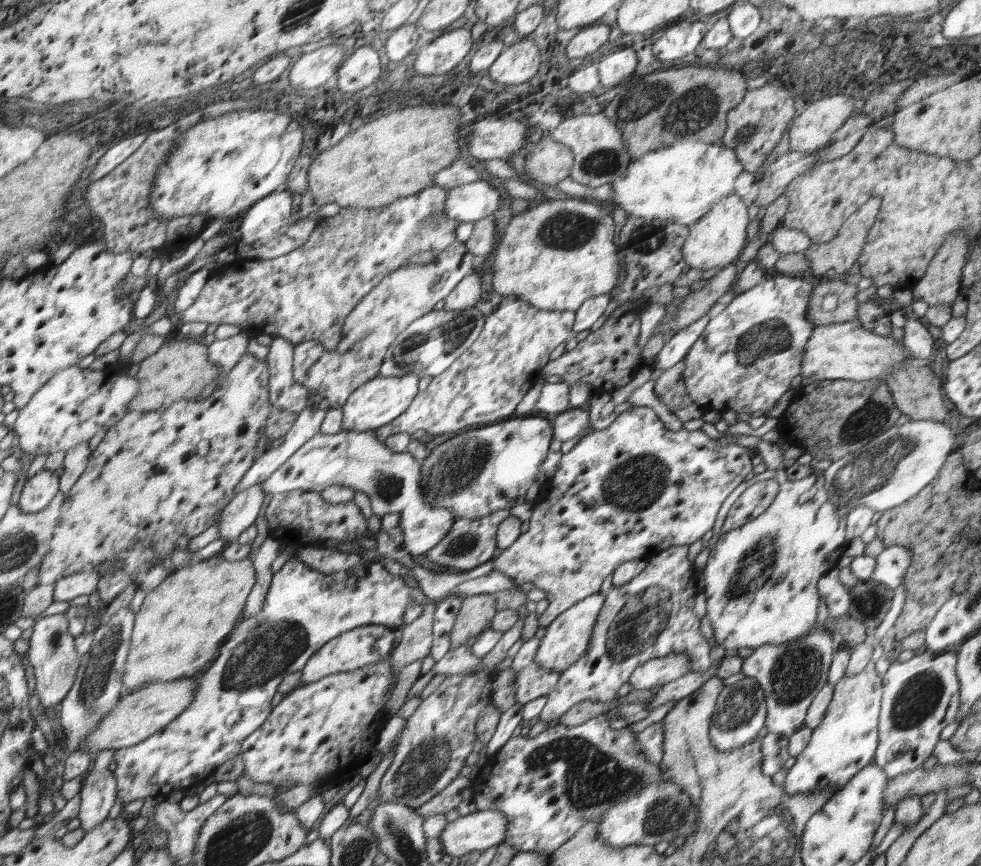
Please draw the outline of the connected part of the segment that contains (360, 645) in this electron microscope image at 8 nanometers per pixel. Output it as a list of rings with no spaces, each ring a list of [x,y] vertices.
[[[364,625],[348,630],[347,633],[342,633],[340,637],[328,641],[314,657],[311,657],[307,666],[304,666],[301,671],[301,684],[316,682],[334,673],[354,671],[374,662],[388,661],[391,658],[392,648],[394,648],[394,634],[392,634],[392,627],[390,626]]]

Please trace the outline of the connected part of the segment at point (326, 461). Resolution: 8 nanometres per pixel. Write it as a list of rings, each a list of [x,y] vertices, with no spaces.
[[[340,430],[332,436],[316,432],[264,481],[264,494],[274,497],[274,494],[290,493],[296,489],[320,493],[327,486],[336,484],[366,493],[375,516],[382,518],[386,514],[400,513],[399,526],[404,533],[402,548],[412,557],[425,554],[438,545],[458,520],[454,510],[433,508],[426,501],[420,485],[420,461],[407,450],[390,450],[372,430]]]

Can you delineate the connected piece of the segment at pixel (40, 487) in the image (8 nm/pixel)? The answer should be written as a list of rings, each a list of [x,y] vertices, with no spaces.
[[[43,468],[29,479],[22,491],[20,508],[27,513],[42,513],[61,491],[61,476]]]

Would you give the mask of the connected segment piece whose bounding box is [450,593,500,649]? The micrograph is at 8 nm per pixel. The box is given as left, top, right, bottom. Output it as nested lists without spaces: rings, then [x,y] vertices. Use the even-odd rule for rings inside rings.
[[[494,593],[466,597],[456,616],[452,634],[450,634],[450,649],[469,645],[472,636],[479,636],[483,630],[490,628],[492,618],[495,618],[499,611],[496,608]]]

